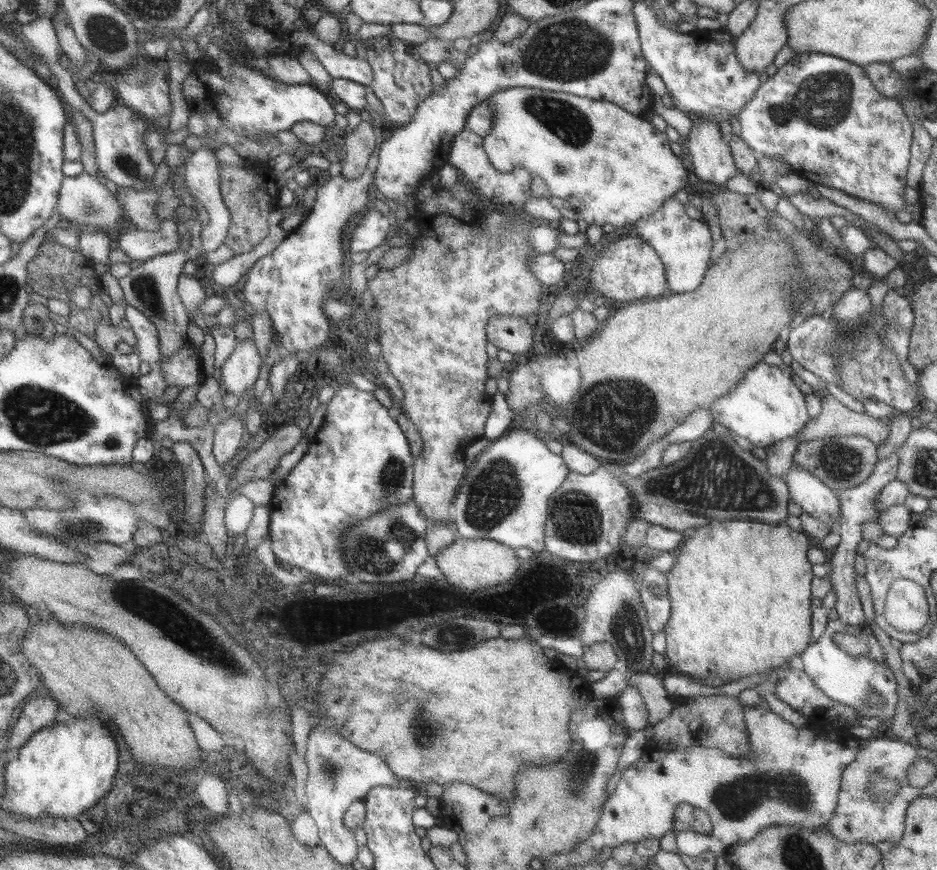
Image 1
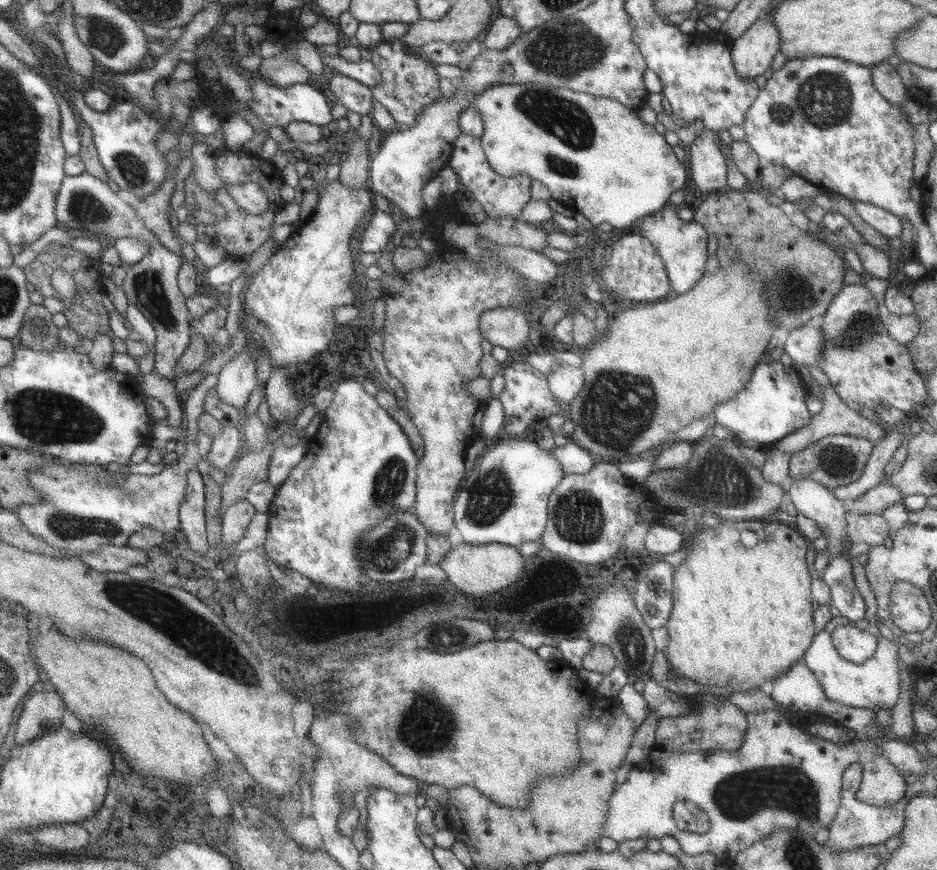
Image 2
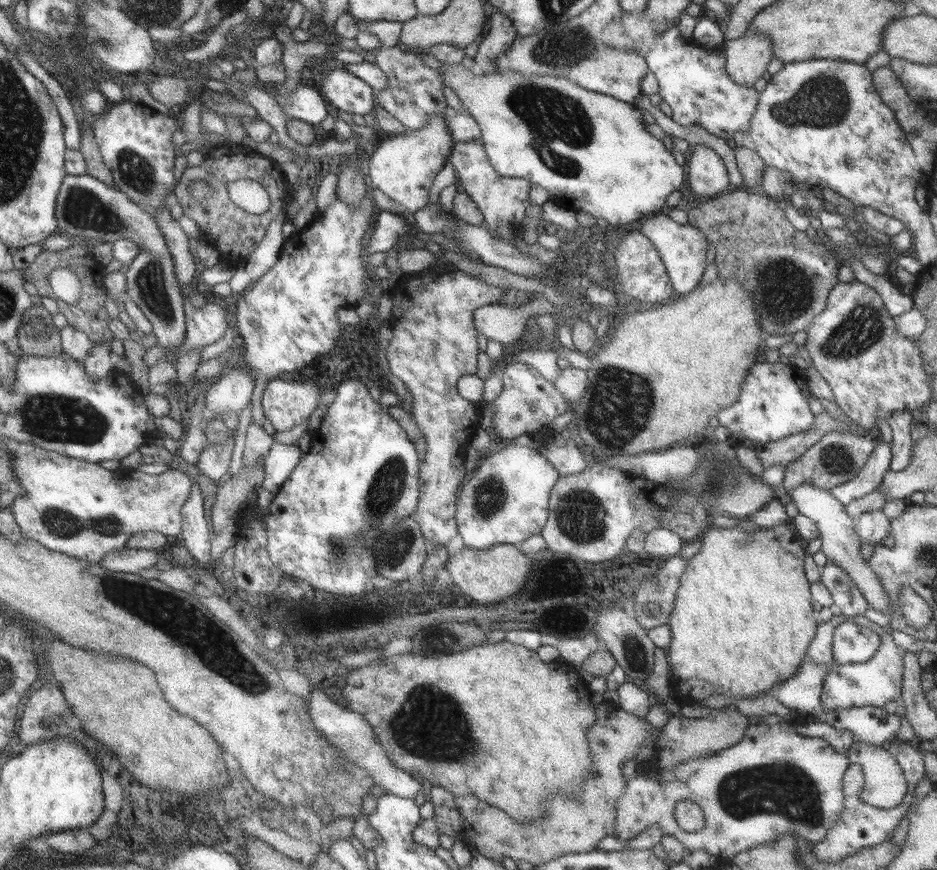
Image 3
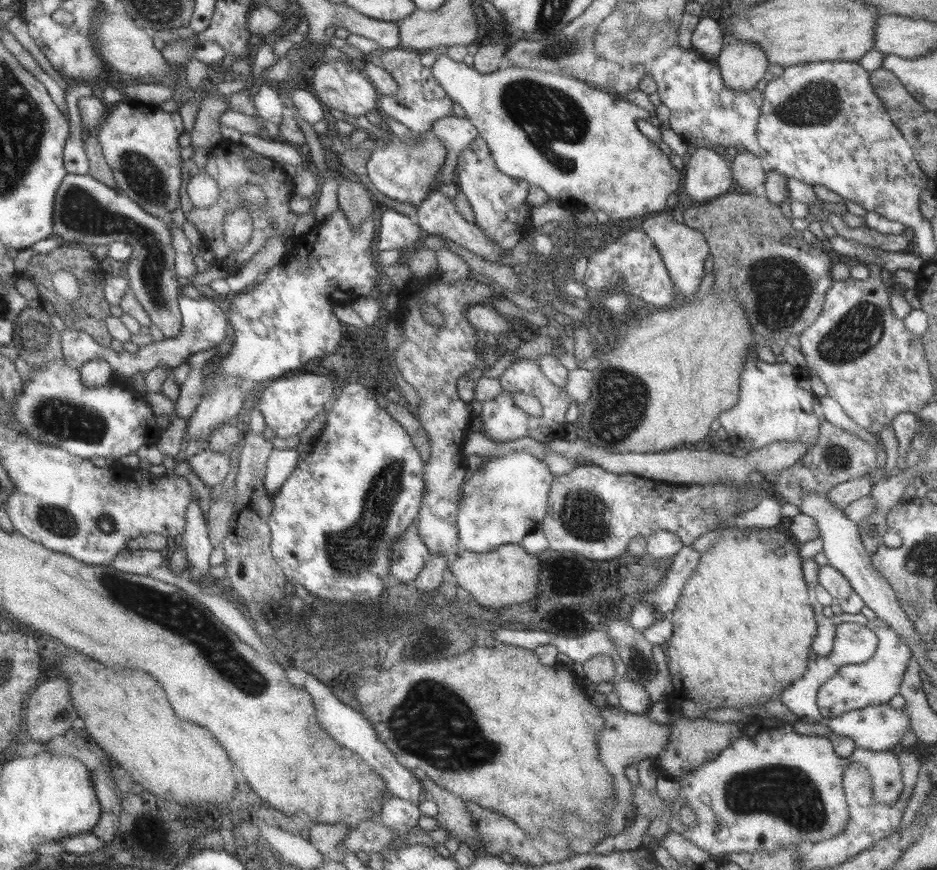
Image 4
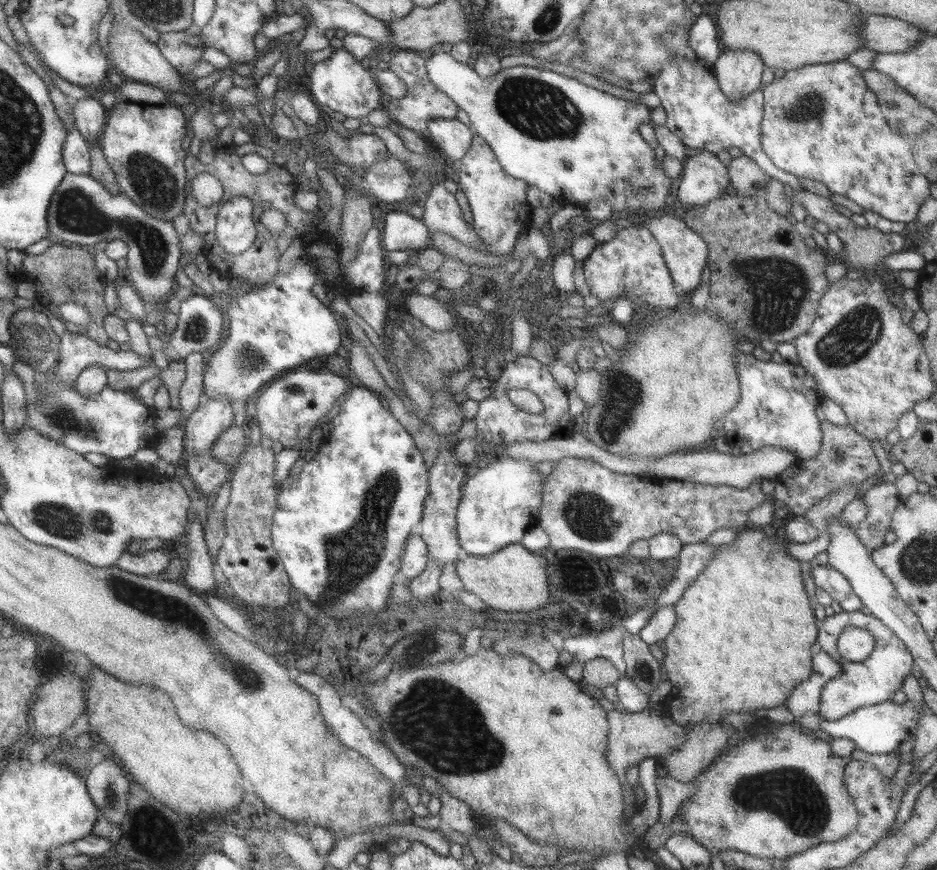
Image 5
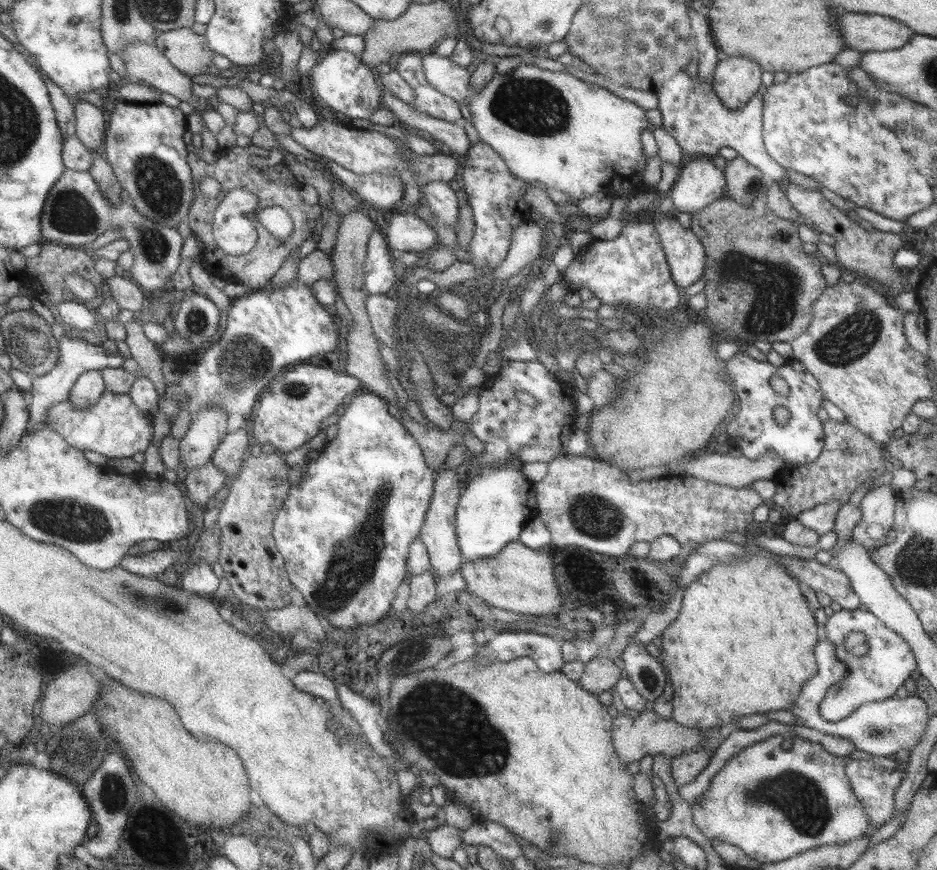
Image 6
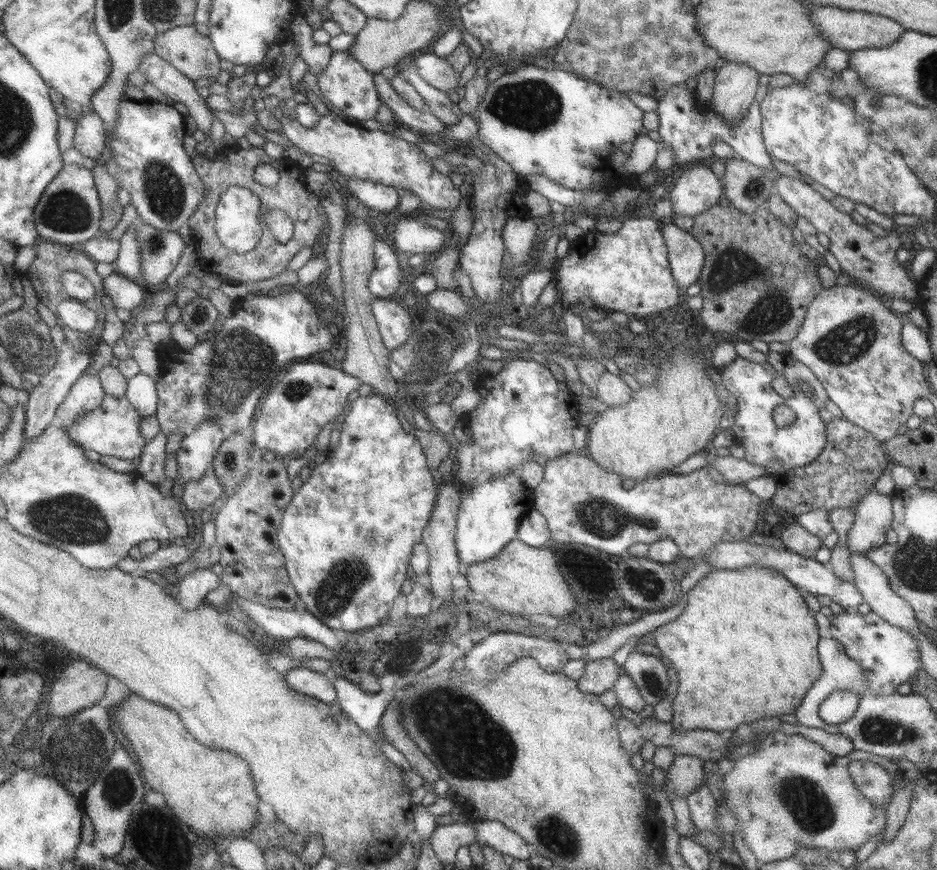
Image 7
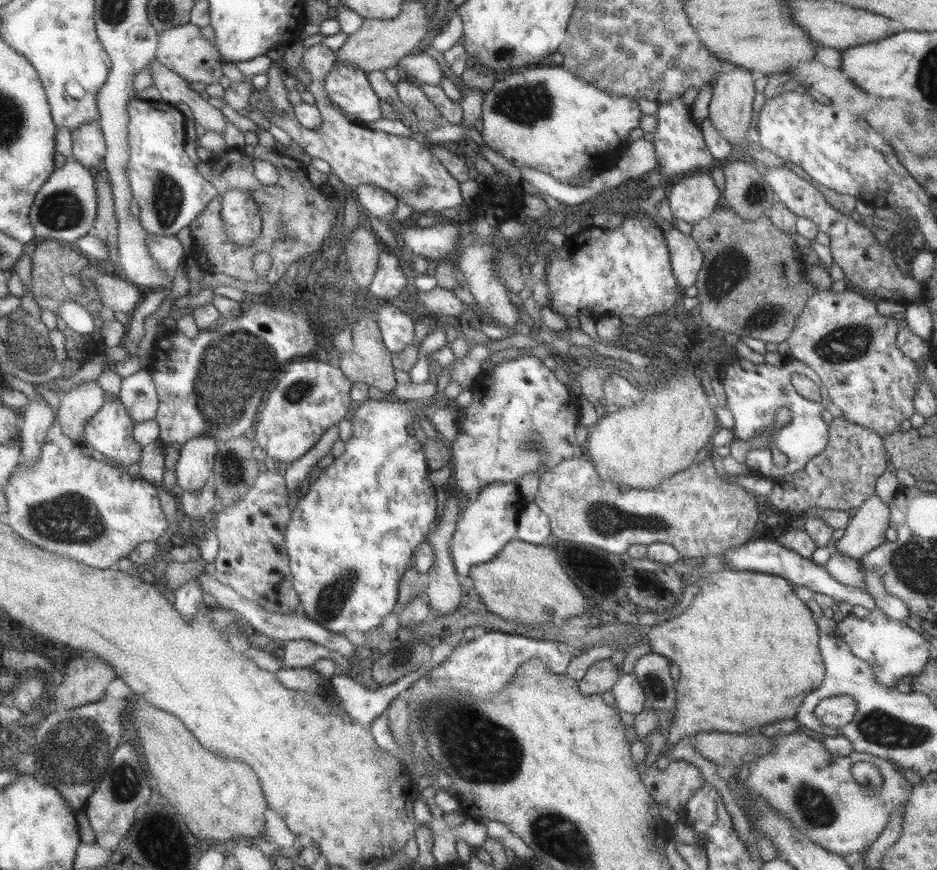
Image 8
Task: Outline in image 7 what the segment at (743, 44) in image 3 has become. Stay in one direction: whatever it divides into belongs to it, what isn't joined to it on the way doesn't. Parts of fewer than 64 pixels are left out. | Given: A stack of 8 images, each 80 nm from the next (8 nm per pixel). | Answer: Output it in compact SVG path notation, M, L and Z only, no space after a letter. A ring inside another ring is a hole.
M724 62L716 67L711 107L729 125L737 125L747 115L754 100L759 74L746 64Z

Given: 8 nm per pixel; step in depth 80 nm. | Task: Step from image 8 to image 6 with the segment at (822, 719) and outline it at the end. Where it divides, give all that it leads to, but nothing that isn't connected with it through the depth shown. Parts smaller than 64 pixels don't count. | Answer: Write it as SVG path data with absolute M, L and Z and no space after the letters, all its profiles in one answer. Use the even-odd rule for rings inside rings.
M840 609L831 616L827 616L824 625L825 640L831 643L835 656L849 667L848 675L837 684L831 686L819 704L820 717L827 722L839 722L849 717L851 713L860 708L865 702L879 702L895 696L899 688L917 669L916 660L911 647L899 634L886 628L882 622L869 611L860 609ZM851 633L861 633L867 640L867 650L861 655L848 653L843 641Z

